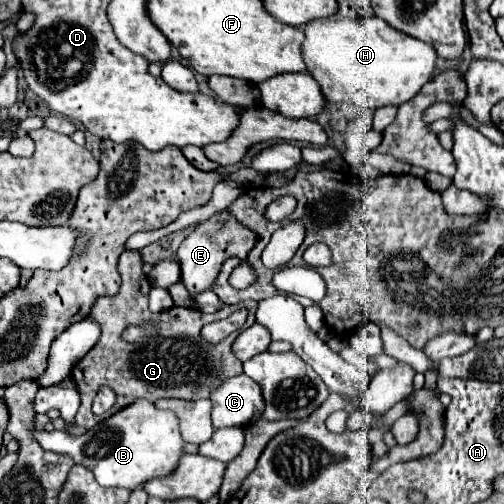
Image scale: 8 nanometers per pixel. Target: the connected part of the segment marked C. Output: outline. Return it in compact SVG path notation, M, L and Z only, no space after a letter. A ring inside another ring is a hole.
M246 374L226 378L210 394L210 400L214 428L254 424L262 416L264 408L260 386Z

